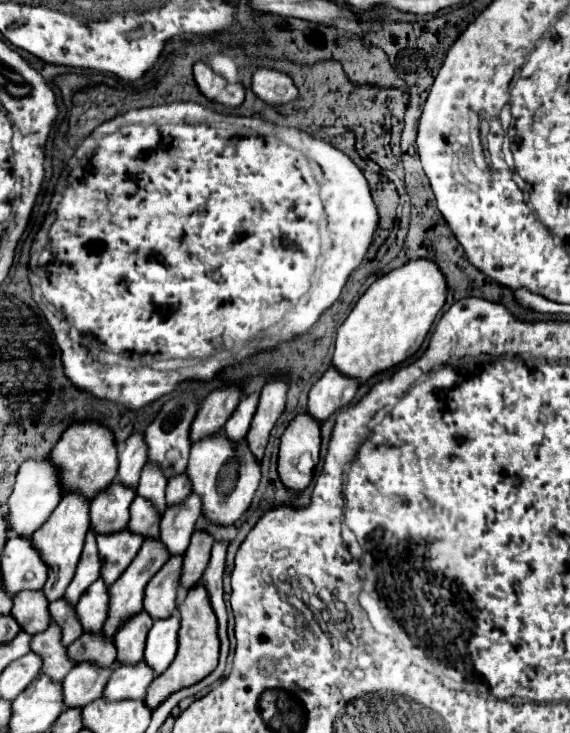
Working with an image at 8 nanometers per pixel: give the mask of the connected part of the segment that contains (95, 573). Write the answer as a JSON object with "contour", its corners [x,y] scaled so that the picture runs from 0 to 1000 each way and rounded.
{"contour":[[[158,723],[151,731],[151,742],[147,742],[147,753],[144,753],[133,786],[112,813],[119,813],[126,824],[133,824],[144,808],[172,789],[175,789],[175,759],[172,759],[172,745],[168,745],[168,726]]]}

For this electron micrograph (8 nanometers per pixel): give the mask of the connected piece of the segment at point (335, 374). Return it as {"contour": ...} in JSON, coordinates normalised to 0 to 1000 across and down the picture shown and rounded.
{"contour":[[[579,499],[565,516],[544,529],[540,538],[540,562],[568,576],[589,557],[607,554],[625,532],[628,532],[628,518],[625,516],[611,516],[604,510],[596,510],[586,499]]]}

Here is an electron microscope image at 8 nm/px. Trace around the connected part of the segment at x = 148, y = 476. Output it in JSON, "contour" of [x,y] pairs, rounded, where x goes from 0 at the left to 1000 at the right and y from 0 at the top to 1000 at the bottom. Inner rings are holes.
{"contour":[[[256,630],[256,636],[249,638],[246,658],[242,658],[242,674],[253,677],[253,679],[263,679],[263,682],[281,693],[281,698],[288,698],[288,693],[291,693],[288,666],[291,666],[288,641],[281,644],[277,633]]]}

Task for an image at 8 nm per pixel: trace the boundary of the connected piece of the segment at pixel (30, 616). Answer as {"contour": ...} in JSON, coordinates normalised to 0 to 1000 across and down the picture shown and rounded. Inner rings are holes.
{"contour":[[[42,805],[25,813],[25,829],[21,840],[28,840],[28,849],[46,862],[67,865],[77,862],[88,849],[88,832],[84,832],[84,816],[77,813],[77,805]]]}

